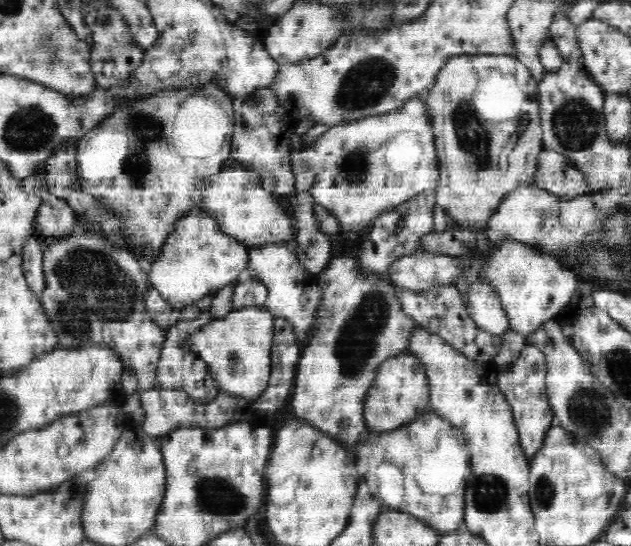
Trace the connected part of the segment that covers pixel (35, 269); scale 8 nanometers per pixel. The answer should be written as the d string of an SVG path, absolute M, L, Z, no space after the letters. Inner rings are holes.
M31 237L23 247L23 276L27 286L39 295L45 288L43 257L45 243L41 238Z

